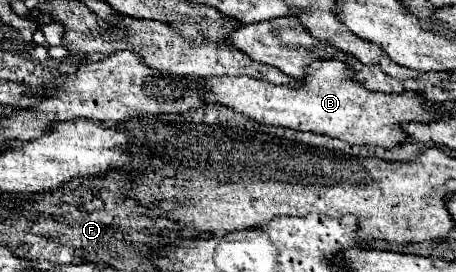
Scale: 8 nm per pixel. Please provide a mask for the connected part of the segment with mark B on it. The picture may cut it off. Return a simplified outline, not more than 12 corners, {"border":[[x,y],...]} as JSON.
{"border":[[340,61],[302,85],[206,77],[258,123],[392,149],[434,119],[412,93],[374,93]]}

